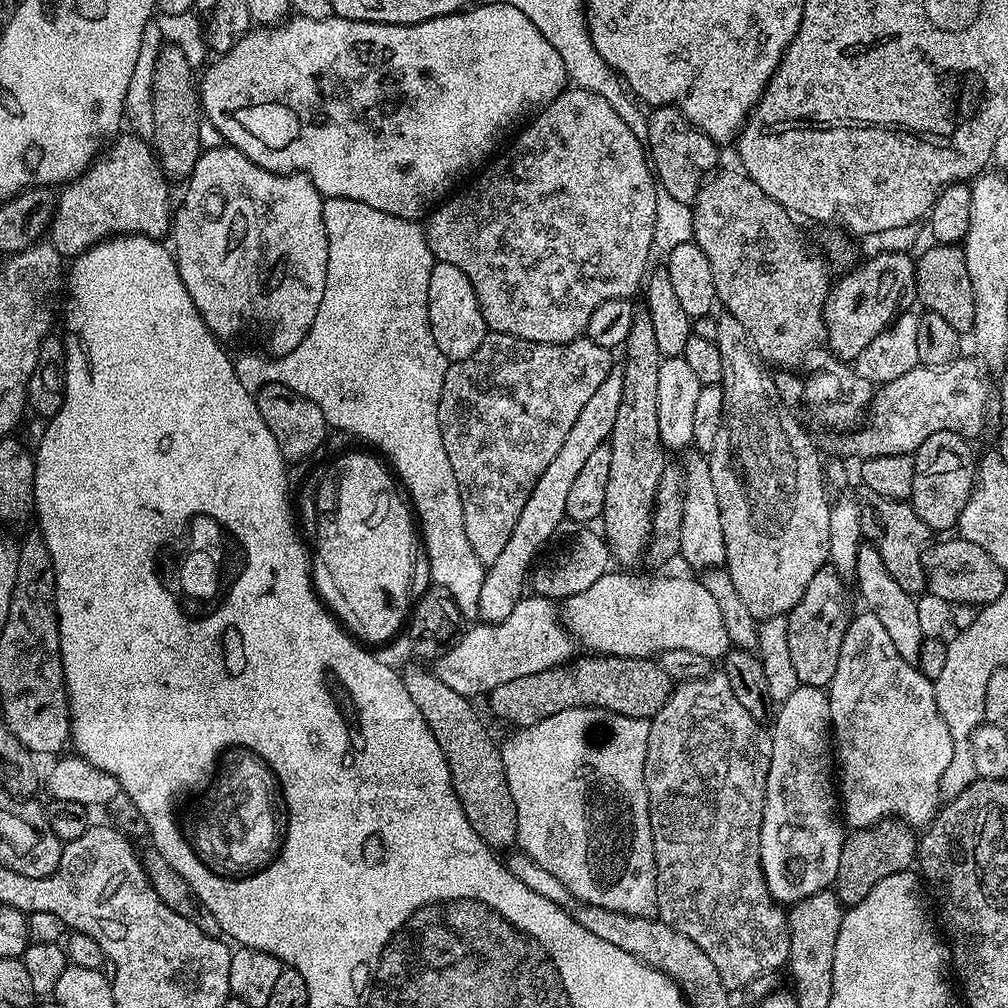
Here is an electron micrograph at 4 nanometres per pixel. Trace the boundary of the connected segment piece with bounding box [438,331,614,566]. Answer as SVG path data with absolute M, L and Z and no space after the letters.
M489 331L482 346L478 346L478 350L474 350L474 354L470 354L470 358L453 360L449 363L442 382L442 398L438 402L438 426L442 430L442 446L446 450L446 458L450 462L450 470L454 470L454 478L458 478L458 490L462 494L462 522L466 526L466 538L469 539L470 546L474 546L474 554L478 554L478 558L485 566L494 562L503 546L509 541L510 534L517 525L518 516L521 514L523 506L526 505L531 491L534 490L538 478L541 478L546 466L549 466L554 456L558 454L558 449L561 448L567 432L574 426L578 413L586 407L586 401L598 391L598 386L602 386L606 374L612 372L614 367L612 356L613 353L609 349L598 346L587 338L572 340L569 344L543 344L523 340L510 334Z

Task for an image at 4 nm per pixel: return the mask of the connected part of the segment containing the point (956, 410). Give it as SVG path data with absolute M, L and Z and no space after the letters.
M957 358L946 366L921 366L883 385L873 395L870 405L872 425L851 433L849 454L860 456L861 461L886 454L912 454L930 434L938 431L956 431L965 439L975 441L975 436L984 428L984 419L988 416L988 399L994 396L994 384L988 381L984 373L985 365L979 359L964 359Z

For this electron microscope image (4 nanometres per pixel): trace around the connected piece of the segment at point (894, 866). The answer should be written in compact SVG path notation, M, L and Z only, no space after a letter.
M900 828L880 830L856 830L845 839L842 846L842 858L838 858L838 874L834 891L841 904L851 906L862 902L882 878L890 878L890 874L909 871L918 856L918 840L911 831Z

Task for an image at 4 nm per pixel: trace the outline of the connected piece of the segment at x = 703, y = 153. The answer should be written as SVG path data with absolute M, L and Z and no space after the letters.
M656 106L647 113L648 118L648 139L646 141L646 151L650 157L650 163L654 169L654 175L659 187L663 191L669 192L678 202L691 205L700 192L705 180L709 179L717 171L720 156L718 146L711 140L705 132L698 130L688 121L684 115L671 106Z

